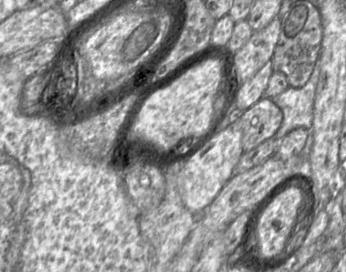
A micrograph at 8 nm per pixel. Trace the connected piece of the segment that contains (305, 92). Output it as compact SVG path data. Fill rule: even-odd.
M320 55L307 83L301 88L289 87L273 98L283 113L283 122L275 138L281 141L290 131L297 128L311 130L314 116L314 100L320 76Z

